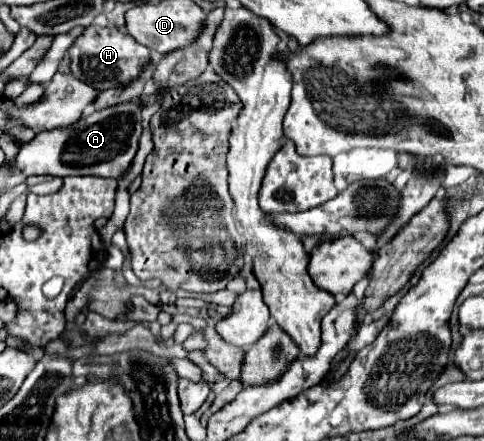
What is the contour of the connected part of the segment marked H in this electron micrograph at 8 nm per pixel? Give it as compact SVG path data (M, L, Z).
M97 25L87 27L75 39L75 43L69 47L67 55L71 59L71 73L77 79L93 85L99 91L119 87L119 85L127 85L129 81L133 81L139 75L139 67L151 59L151 51L147 47L143 47L141 43L137 43L125 31L103 29L103 27L97 27Z

